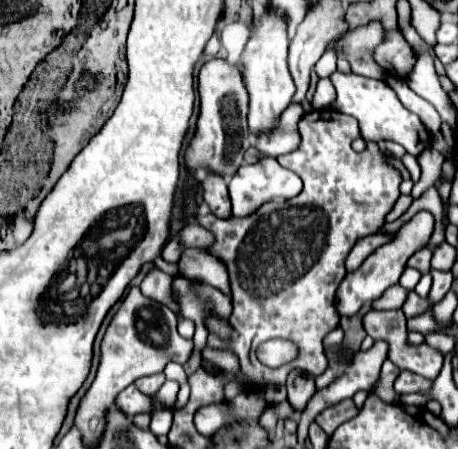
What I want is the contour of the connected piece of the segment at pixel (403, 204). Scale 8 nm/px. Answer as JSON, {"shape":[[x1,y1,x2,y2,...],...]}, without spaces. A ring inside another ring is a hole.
{"shape":[[400,196,398,202,396,202,396,206,392,208,392,212,386,216,386,222,394,222,396,218,400,218,408,210,410,204,412,204,412,196]]}

